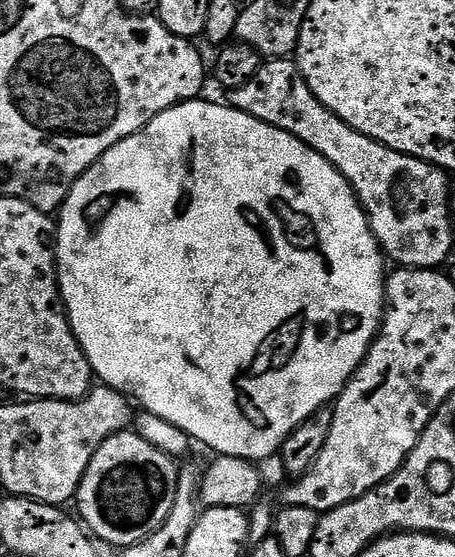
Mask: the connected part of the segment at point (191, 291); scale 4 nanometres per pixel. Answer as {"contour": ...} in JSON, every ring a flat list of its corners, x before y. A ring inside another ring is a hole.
{"contour":[[206,98,190,99,187,103,178,103,176,107,165,109,153,121,149,121,145,127,113,145,102,157,100,157,89,170,73,185,69,197,64,201,57,215,57,230,53,240,55,252,55,269,59,276,59,297,65,308,67,320,71,322,71,332,75,334,75,340,81,345,85,357,89,361,94,378,104,387,112,387,126,395,128,400,134,401,142,410,153,413,181,429,191,436,196,444,204,443,209,450,215,451,216,456,228,455,248,461,260,461,270,455,280,454,283,442,291,436,313,413,324,410,328,405,338,400,339,394,347,388,351,378,355,376,367,351,375,342,383,321,385,310,385,256,371,232,371,222,367,220,367,213,359,204,359,198,355,196,355,190,349,185,345,176,335,168,321,153,317,153,309,145,302,143,297,137,253,117,249,113,239,111,236,107,223,103,206,103]]}

